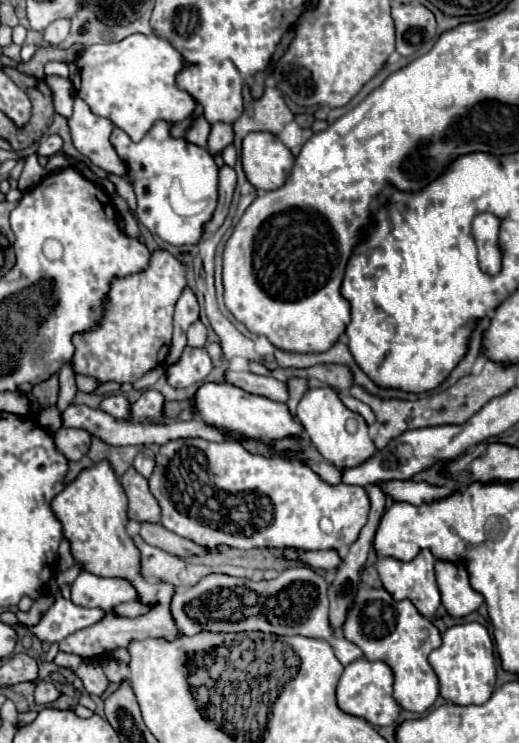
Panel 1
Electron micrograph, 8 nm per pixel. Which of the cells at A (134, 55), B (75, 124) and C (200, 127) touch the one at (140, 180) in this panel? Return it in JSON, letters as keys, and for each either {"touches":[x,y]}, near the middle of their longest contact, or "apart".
{"A":{"touches":[145,133]},"B":{"touches":[116,151]},"C":{"touches":[194,143]}}

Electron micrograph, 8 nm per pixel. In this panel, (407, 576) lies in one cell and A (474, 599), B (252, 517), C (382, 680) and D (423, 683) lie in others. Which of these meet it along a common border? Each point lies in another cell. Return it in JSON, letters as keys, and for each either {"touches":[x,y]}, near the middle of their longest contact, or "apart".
{"A":{"touches":[437,585]},"B":"apart","C":"apart","D":{"touches":[405,599]}}

